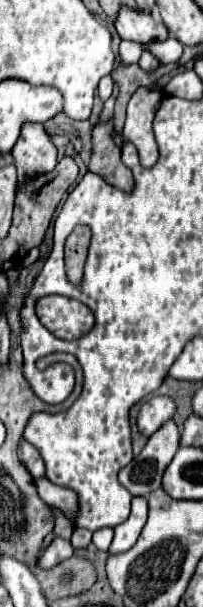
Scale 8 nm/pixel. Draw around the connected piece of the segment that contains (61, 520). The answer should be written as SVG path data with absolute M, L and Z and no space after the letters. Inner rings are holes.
M52 508L54 510L54 516L56 516L56 528L54 528L54 534L56 536L72 536L72 530L74 530L74 526L62 516L62 512L58 510L58 508Z

